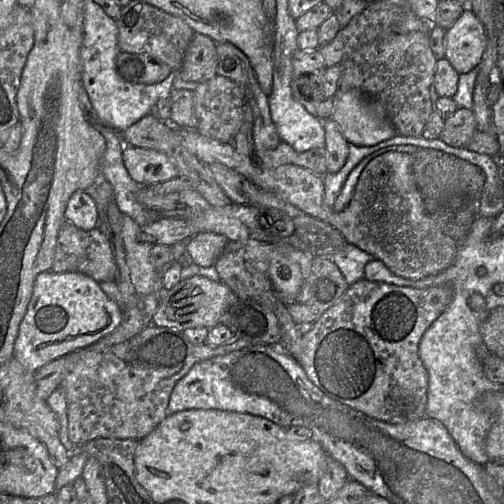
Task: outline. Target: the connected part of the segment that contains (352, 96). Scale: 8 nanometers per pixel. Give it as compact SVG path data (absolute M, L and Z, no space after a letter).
M337 92L331 119L345 139L356 146L374 146L398 135L383 106L362 92Z

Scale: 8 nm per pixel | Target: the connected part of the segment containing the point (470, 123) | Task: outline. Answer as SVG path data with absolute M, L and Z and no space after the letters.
M458 108L444 120L439 139L452 147L465 147L475 131L477 122L472 109Z

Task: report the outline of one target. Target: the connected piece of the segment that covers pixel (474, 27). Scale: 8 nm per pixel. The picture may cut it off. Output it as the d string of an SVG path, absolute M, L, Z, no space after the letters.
M466 7L461 16L445 30L444 58L460 74L477 69L487 45L485 29L475 14Z

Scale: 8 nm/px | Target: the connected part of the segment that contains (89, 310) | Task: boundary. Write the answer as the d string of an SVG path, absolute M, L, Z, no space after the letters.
M41 272L20 323L14 357L35 373L46 363L99 341L120 325L122 316L123 310L92 277L80 272Z

